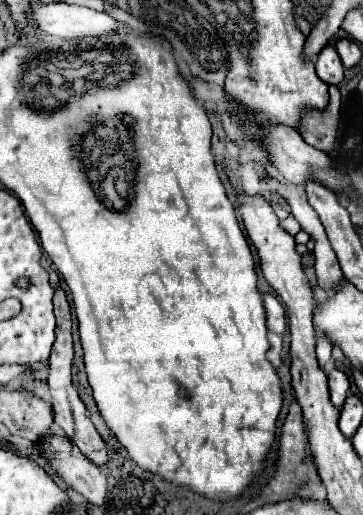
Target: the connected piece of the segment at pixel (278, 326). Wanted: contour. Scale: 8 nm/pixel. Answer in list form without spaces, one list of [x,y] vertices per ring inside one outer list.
[[[273,294],[263,296],[263,304],[265,304],[265,310],[267,310],[267,326],[269,326],[269,330],[283,336],[287,332],[285,308],[281,306],[281,302]]]

